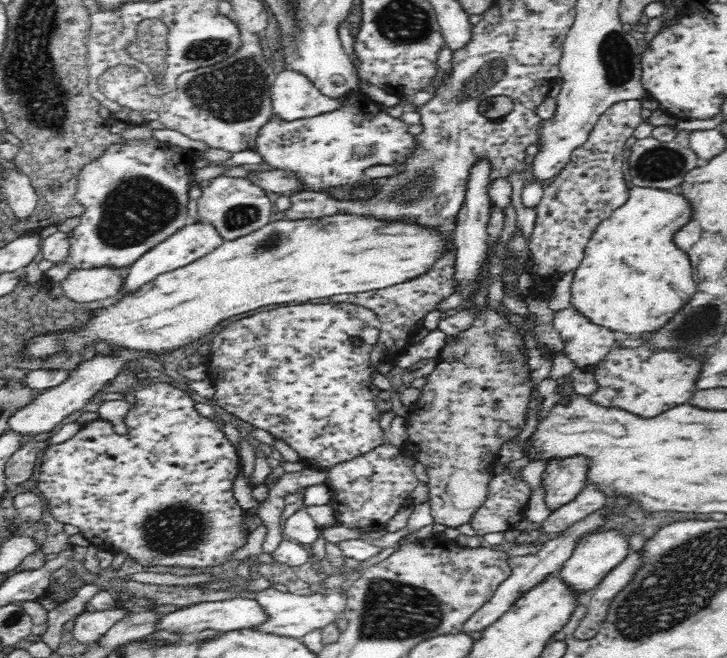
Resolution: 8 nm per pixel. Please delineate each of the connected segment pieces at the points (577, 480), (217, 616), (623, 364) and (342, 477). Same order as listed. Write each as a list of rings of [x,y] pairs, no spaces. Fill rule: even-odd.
[[[576,454],[570,458],[550,458],[540,476],[543,499],[550,512],[572,502],[588,485],[588,470],[592,458]]]
[[[238,597],[232,600],[208,601],[196,603],[186,608],[180,608],[170,612],[168,616],[163,617],[158,629],[170,629],[170,631],[182,631],[186,633],[200,632],[204,629],[211,628],[218,632],[229,630],[238,630],[241,628],[254,629],[256,626],[262,626],[270,620],[268,611],[258,604],[256,599]]]
[[[648,344],[636,348],[617,345],[601,361],[585,368],[596,378],[596,390],[586,397],[602,408],[620,408],[640,418],[656,418],[666,410],[690,402],[698,392],[696,382],[707,358],[705,354],[686,353],[680,347],[654,350]]]
[[[385,443],[372,453],[337,464],[328,472],[327,484],[334,488],[329,504],[338,514],[338,524],[344,528],[358,528],[361,532],[376,532],[400,512],[401,507],[414,507],[410,492],[418,485],[418,478],[406,462],[406,448]]]

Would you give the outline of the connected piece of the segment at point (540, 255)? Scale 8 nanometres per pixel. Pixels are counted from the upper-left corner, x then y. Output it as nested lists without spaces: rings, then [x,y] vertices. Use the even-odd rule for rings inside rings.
[[[625,100],[610,106],[598,117],[587,141],[573,151],[568,164],[545,185],[542,200],[535,209],[534,228],[529,234],[530,256],[526,271],[532,276],[532,288],[526,297],[549,298],[555,282],[562,278],[566,272],[572,272],[578,268],[585,254],[585,246],[597,226],[628,202],[631,189],[626,184],[624,170],[622,170],[624,146],[626,146],[626,140],[632,136],[632,132],[644,121],[640,116],[642,114],[640,110],[642,110],[640,100]]]

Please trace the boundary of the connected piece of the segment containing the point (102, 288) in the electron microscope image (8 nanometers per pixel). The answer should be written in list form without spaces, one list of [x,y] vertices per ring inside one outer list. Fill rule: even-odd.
[[[108,267],[74,270],[61,282],[62,295],[80,304],[118,297],[124,274],[125,270]]]

